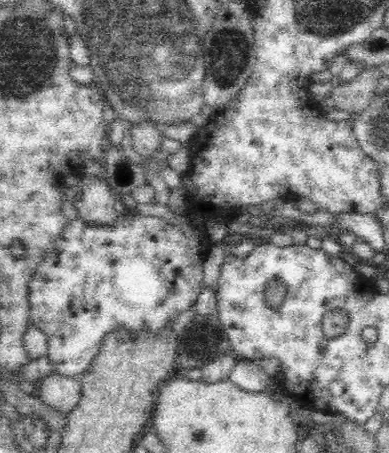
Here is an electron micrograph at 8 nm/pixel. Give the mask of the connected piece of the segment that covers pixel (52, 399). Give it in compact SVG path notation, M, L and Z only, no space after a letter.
M59 372L43 374L35 392L44 403L66 414L76 408L83 394L77 376Z

